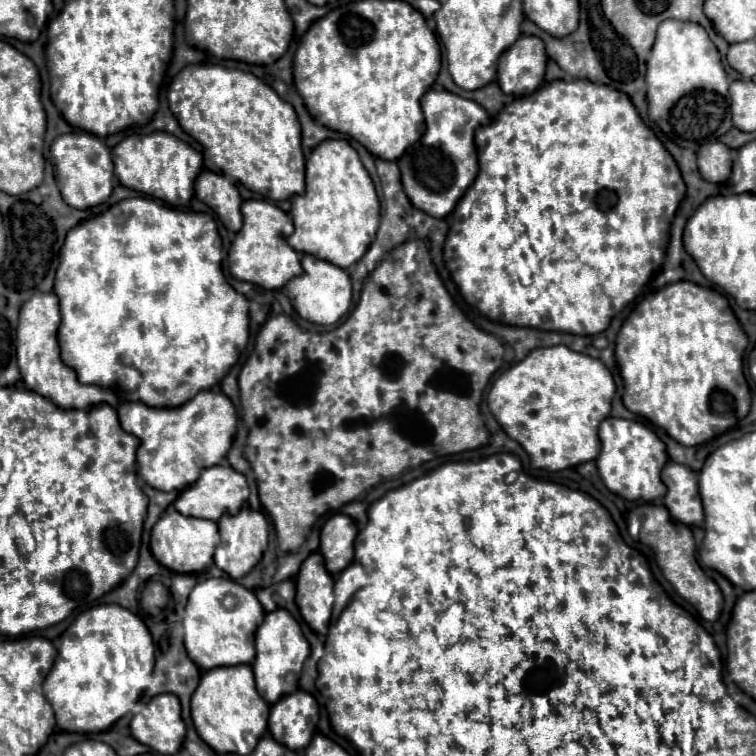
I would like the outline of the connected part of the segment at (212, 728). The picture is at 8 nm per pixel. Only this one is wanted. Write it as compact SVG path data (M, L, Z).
M250 665L214 667L202 673L200 685L192 695L192 721L194 727L216 753L250 755L266 733L270 705L260 697Z

